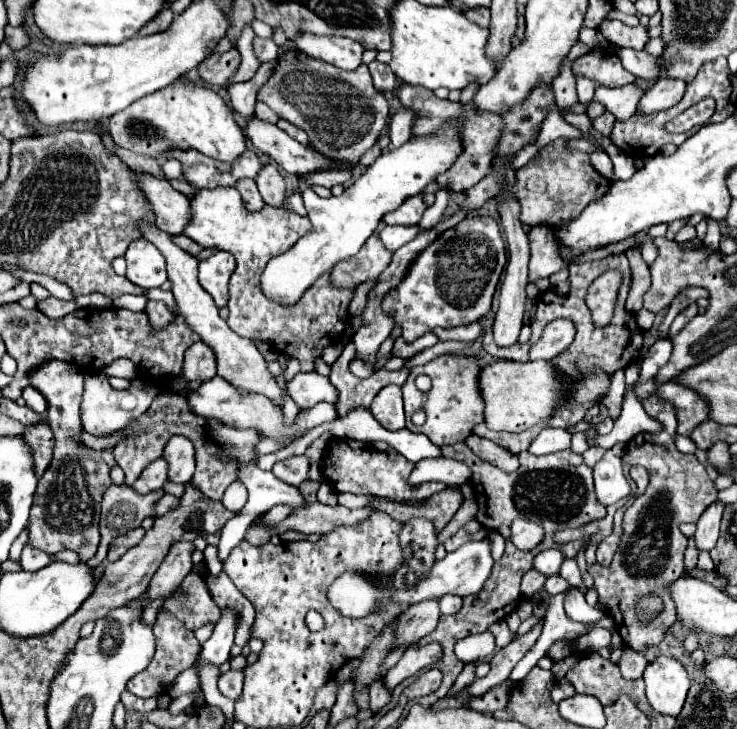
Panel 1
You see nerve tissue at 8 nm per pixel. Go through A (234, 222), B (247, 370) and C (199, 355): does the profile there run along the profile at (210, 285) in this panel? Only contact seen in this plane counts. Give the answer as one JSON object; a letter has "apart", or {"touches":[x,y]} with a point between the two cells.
{"A":{"touches":[232,274]},"B":{"touches":[204,288]},"C":"apart"}

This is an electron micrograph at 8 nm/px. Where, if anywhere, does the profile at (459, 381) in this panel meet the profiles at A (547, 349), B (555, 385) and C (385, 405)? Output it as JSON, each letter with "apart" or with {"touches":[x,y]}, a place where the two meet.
{"A":"apart","B":{"touches":[479,393]},"C":{"touches":[403,407]}}

